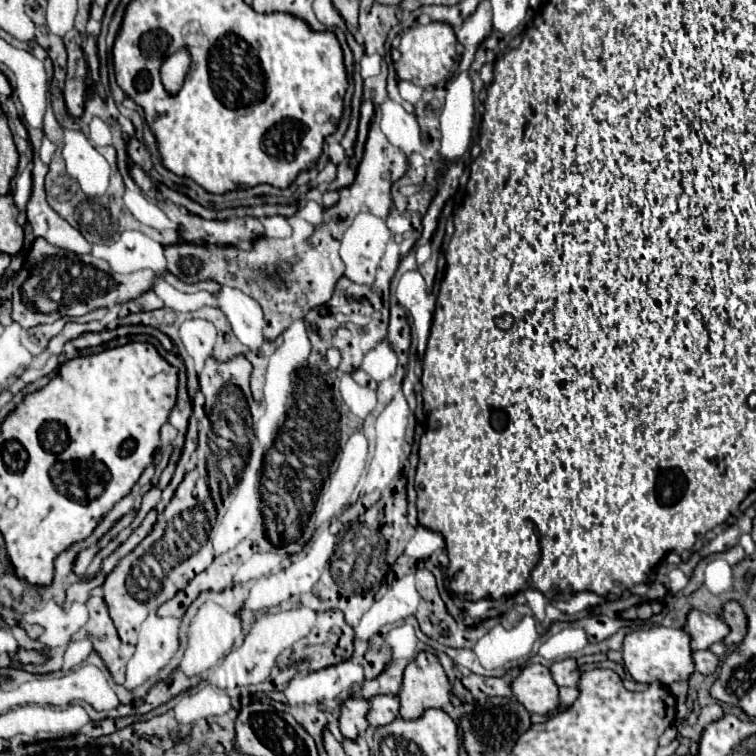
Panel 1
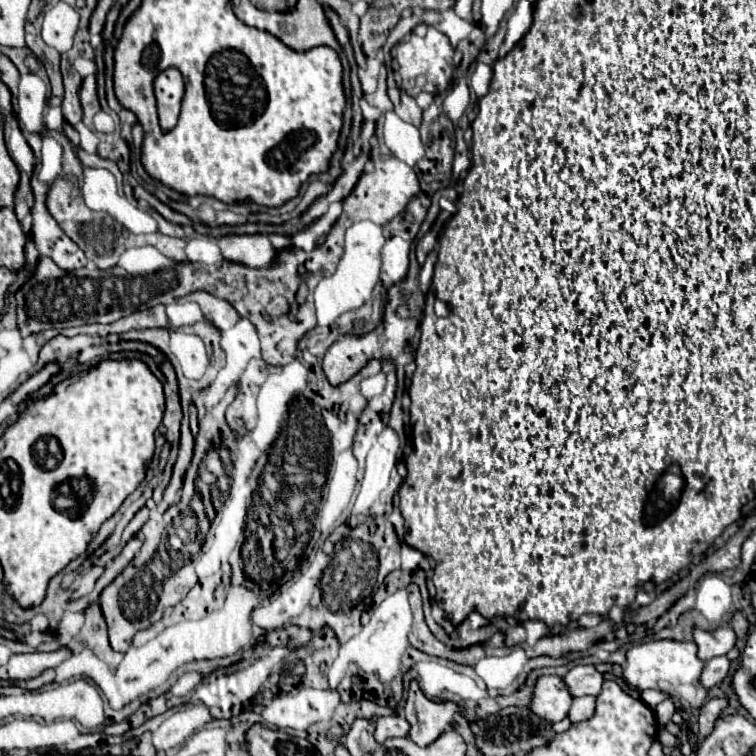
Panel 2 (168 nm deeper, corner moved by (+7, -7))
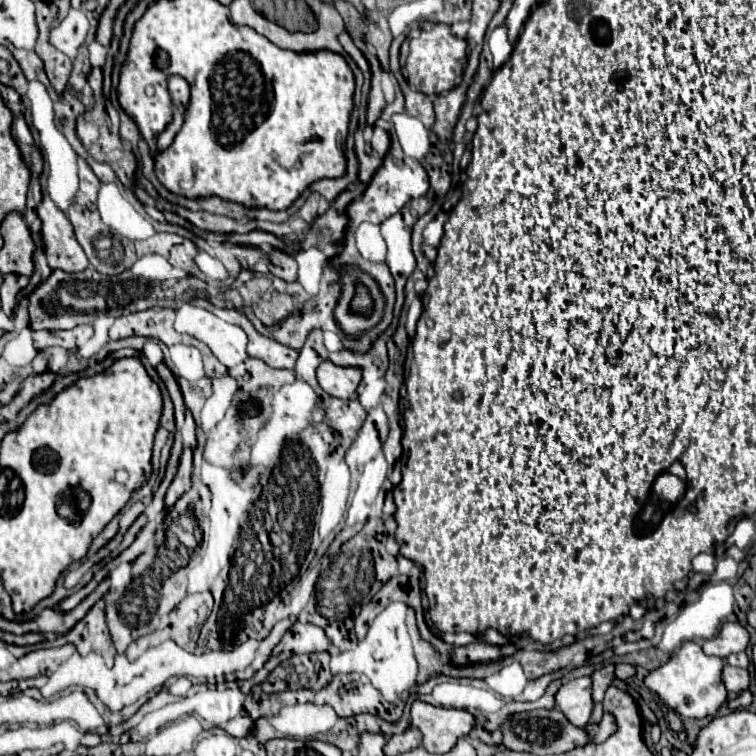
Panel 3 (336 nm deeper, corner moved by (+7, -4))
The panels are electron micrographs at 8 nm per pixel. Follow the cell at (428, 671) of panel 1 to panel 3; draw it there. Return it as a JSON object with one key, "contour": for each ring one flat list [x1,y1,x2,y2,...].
{"contour":[[415,700,411,706,411,724,423,734,423,748,433,754,449,752,459,736,473,728,473,716,467,710,431,706]]}

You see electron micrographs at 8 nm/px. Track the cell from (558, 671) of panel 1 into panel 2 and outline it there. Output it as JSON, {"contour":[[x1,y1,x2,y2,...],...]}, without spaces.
{"contour":[[577,665,563,679,575,697,583,697,583,695,595,697,597,693,601,693,603,675,593,665]]}

